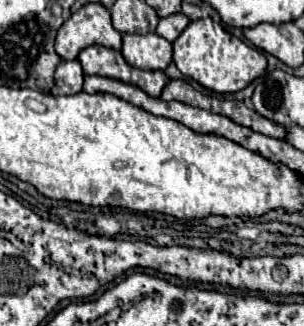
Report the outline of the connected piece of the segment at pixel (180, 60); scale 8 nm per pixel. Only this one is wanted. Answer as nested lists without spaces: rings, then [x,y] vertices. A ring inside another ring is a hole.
[[[211,18],[189,22],[189,26],[173,42],[173,62],[177,64],[183,76],[193,78],[207,90],[219,94],[233,94],[243,90],[267,68],[267,58],[263,52],[259,52],[257,48],[245,44],[243,40],[235,38],[233,34],[221,28],[217,30]]]

